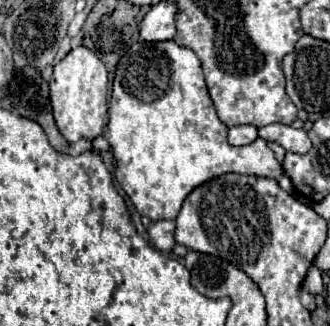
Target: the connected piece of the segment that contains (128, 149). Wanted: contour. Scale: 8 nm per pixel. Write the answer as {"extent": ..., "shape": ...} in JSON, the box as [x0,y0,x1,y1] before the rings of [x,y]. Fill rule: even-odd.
{"extent":[105,40,297,222],"shape":[[[173,40],[137,42],[119,60],[105,138],[115,158],[117,182],[151,222],[175,220],[183,200],[197,186],[227,172],[273,178],[283,190],[297,194],[263,138],[237,148],[227,142],[227,130],[209,98],[201,60],[189,48]]]}

